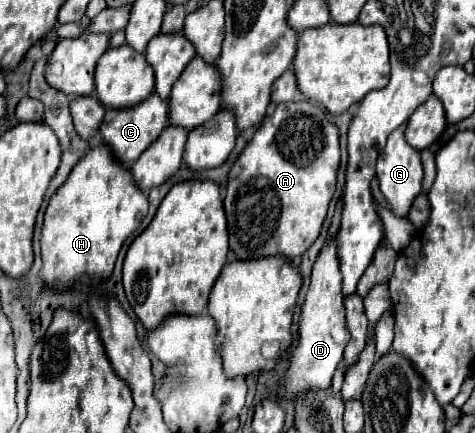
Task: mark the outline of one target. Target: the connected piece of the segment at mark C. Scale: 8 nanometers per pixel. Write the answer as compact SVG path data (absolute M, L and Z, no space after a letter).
M151 94L147 100L131 106L131 108L107 108L103 124L99 128L103 140L111 146L115 156L125 164L131 166L147 146L157 140L161 130L167 126L167 100L159 98L159 94Z

